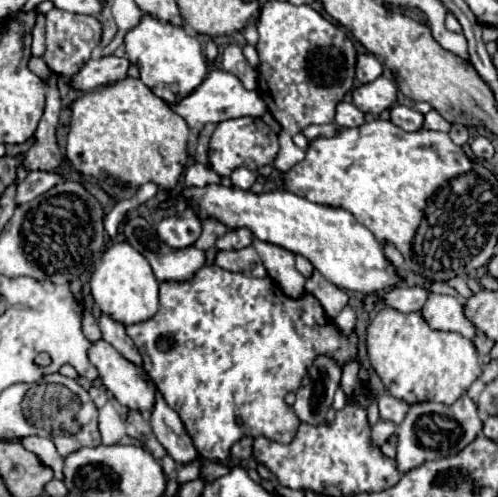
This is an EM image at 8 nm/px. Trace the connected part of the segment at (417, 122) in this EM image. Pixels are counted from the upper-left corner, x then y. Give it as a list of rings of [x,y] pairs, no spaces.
[[[397,104],[391,108],[391,122],[407,132],[417,132],[423,128],[423,114],[413,108]]]

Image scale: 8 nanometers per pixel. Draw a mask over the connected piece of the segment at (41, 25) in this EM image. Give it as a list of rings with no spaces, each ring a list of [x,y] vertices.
[[[37,14],[35,28],[33,28],[33,56],[41,56],[45,52],[45,14]]]

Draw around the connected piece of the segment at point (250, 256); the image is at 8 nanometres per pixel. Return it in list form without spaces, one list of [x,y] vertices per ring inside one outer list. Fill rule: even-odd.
[[[247,246],[247,248],[241,248],[241,250],[233,250],[233,252],[219,252],[217,254],[217,260],[215,260],[217,266],[229,270],[229,272],[245,272],[249,276],[259,276],[259,278],[265,278],[269,276],[265,266],[261,264],[261,258],[257,254],[257,250],[253,246]]]

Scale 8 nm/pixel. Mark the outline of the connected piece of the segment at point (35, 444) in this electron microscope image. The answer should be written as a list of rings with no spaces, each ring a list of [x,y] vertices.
[[[27,436],[27,438],[21,440],[21,444],[23,444],[29,452],[37,454],[39,460],[41,460],[47,468],[53,470],[55,478],[59,478],[59,480],[63,478],[63,472],[61,472],[61,468],[63,468],[63,456],[57,452],[55,444],[53,444],[49,438],[43,438],[43,436]]]

